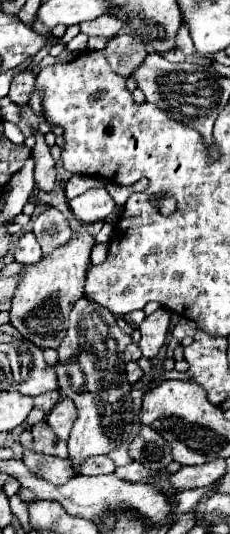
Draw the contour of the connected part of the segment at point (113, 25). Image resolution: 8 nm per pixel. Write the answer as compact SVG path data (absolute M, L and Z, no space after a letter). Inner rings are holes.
M100 16L92 22L82 22L80 30L88 36L116 36L124 28L124 20L118 20L116 16Z

